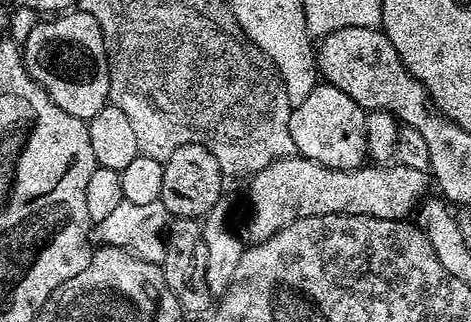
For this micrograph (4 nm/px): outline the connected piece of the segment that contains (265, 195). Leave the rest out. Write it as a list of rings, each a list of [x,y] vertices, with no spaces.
[[[292,157],[289,159],[275,159],[265,169],[250,176],[251,183],[251,220],[247,223],[248,240],[260,243],[273,233],[285,229],[295,219],[317,217],[318,215],[372,215],[382,219],[406,220],[407,215],[416,210],[424,199],[428,198],[428,172],[421,169],[409,169],[396,162],[394,165],[364,165],[356,171],[342,171],[329,169],[312,159]]]

